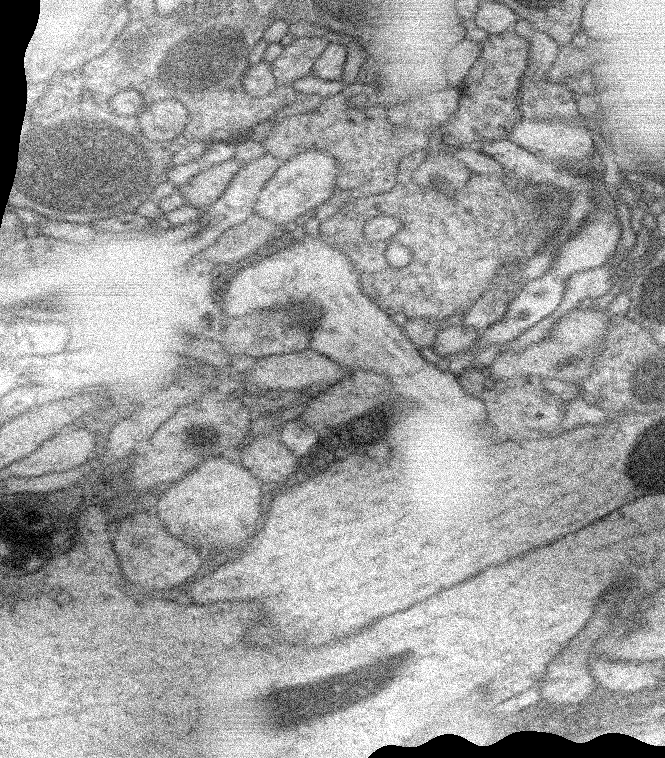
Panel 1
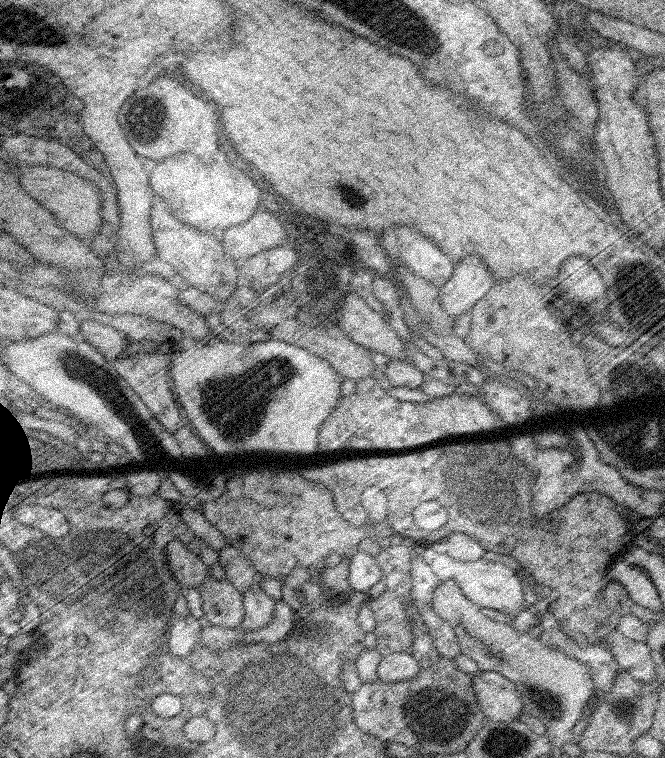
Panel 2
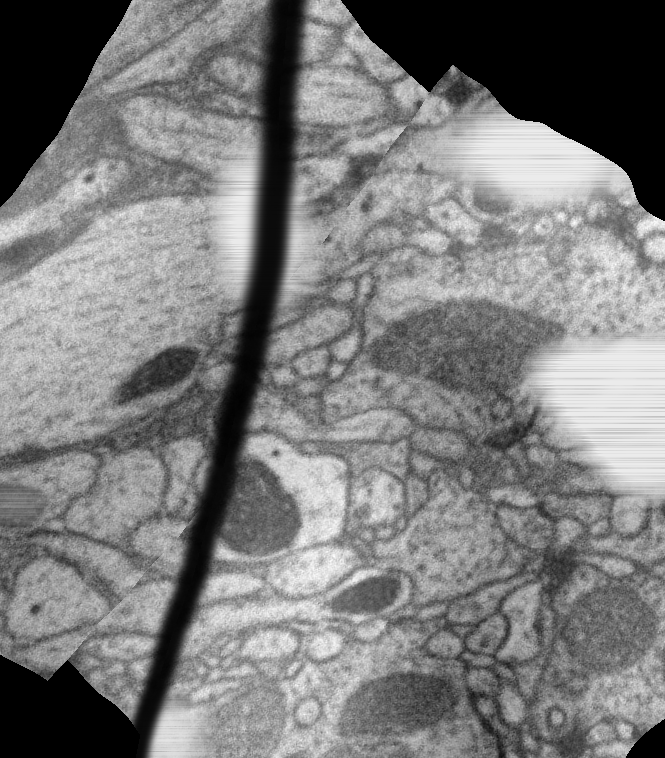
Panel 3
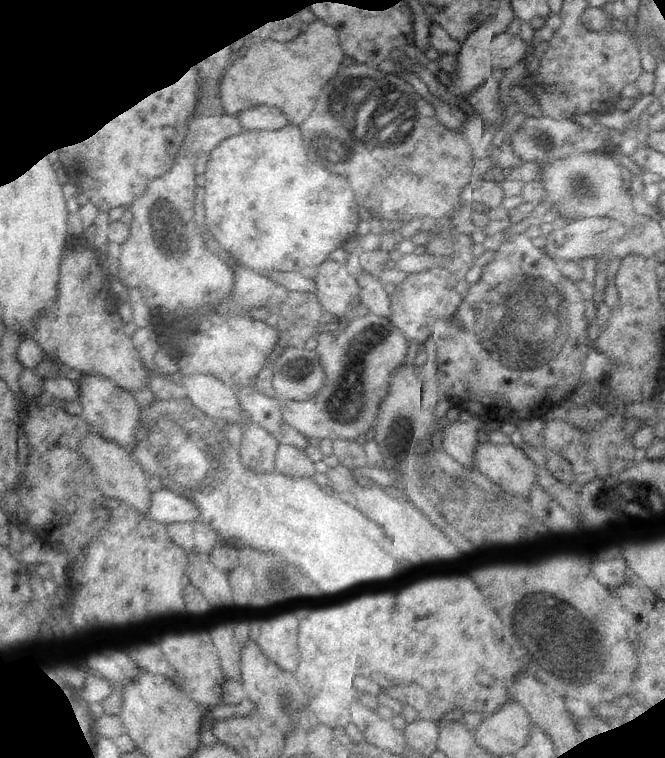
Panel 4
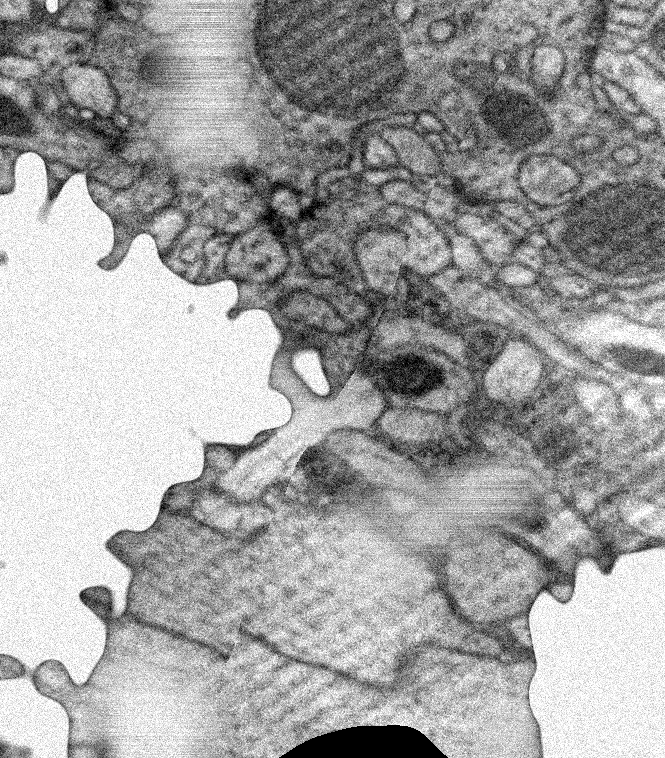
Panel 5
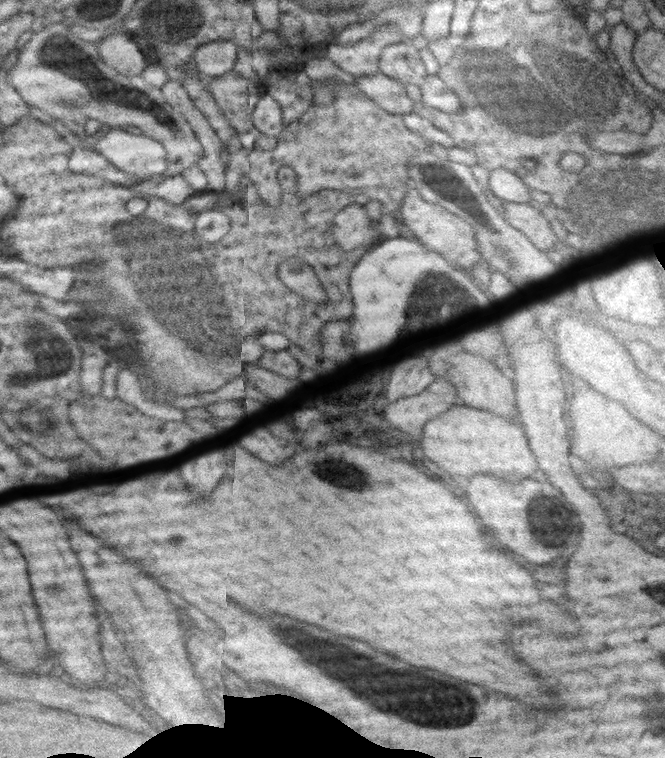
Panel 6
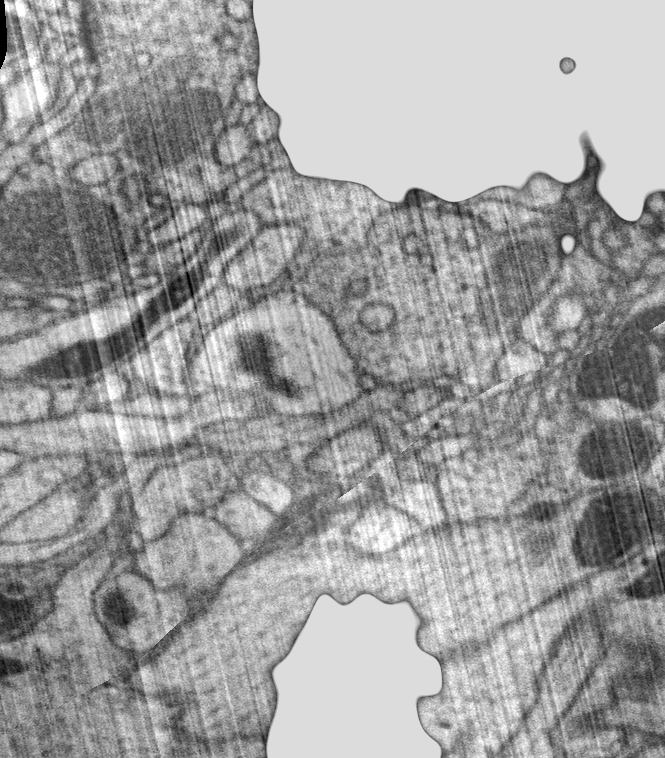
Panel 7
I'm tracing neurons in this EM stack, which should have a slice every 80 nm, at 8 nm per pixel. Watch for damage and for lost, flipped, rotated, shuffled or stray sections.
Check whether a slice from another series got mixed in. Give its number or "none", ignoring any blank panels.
4

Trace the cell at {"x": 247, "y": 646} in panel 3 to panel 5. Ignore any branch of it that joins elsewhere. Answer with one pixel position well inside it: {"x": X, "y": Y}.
{"x": 494, "y": 242}

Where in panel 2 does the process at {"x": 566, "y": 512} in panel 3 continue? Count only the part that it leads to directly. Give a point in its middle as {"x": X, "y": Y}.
{"x": 394, "y": 632}

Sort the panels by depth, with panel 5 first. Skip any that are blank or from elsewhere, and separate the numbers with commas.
5, 1, 7, 2, 6, 3

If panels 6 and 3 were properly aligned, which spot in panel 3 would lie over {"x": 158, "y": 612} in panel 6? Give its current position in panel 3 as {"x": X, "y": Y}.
{"x": 212, "y": 160}

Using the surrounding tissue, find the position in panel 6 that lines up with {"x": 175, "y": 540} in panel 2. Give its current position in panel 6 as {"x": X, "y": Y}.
{"x": 461, "y": 123}

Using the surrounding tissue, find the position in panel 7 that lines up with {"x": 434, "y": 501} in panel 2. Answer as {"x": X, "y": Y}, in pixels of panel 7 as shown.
{"x": 470, "y": 253}

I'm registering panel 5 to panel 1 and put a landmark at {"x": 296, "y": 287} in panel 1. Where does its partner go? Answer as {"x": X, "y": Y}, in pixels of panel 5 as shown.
{"x": 413, "y": 345}

